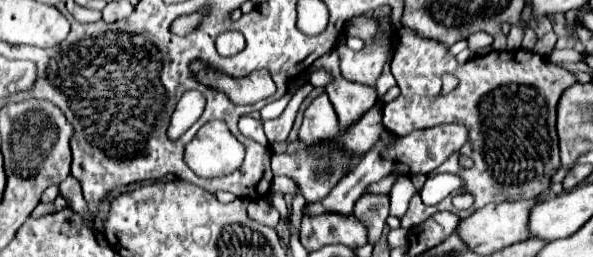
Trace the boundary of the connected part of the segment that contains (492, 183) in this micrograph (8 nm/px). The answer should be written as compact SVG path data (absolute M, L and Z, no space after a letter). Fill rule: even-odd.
M407 28L399 30L399 42L395 48L395 56L391 62L391 72L401 88L401 94L383 106L383 126L387 132L395 136L403 136L405 132L413 132L419 126L437 126L443 122L459 122L471 130L471 140L461 148L459 156L469 156L473 160L471 168L459 166L459 156L453 154L443 166L439 166L433 174L451 172L459 174L465 180L465 190L473 194L475 202L471 210L477 210L489 202L505 202L505 200L531 200L537 194L545 192L551 184L551 176L559 170L559 138L555 130L555 110L557 100L565 88L577 82L567 70L547 62L541 54L531 50L493 50L485 56L475 56L467 64L457 64L455 56L447 54L447 48L435 40L423 40L411 34ZM445 74L453 74L459 78L459 86L449 94L441 92L441 78Z

